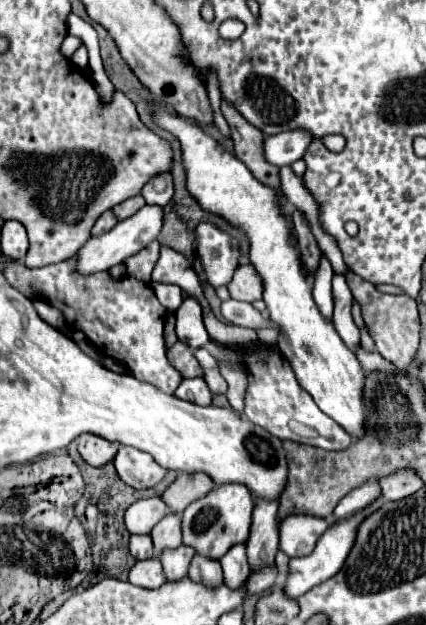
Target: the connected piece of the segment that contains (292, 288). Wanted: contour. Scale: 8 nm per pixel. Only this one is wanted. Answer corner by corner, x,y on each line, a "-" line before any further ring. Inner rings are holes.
155,106
155,122
173,132
181,140
183,164
187,170
187,188
191,196
209,212
221,214
225,220
243,228
251,242
251,264
263,278
263,300
271,314
271,320
281,326
277,346
291,364
299,386
311,394
323,414
335,418
335,422
351,434
353,440
363,438
369,426
369,408
365,404
365,374
357,356
343,344
333,324
327,322
311,296
311,284
301,272
297,250
289,238
289,222
283,218
277,206
275,190
259,184
247,166
227,150
223,150
213,138
203,134
201,128
187,124
179,116

